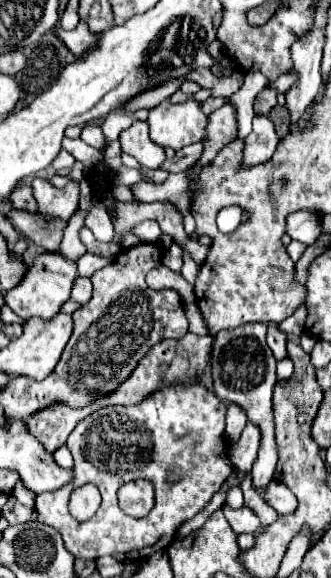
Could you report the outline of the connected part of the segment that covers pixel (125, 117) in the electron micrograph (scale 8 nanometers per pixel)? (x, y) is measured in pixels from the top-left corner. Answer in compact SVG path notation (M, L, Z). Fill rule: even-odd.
M110 112L110 116L106 116L104 126L102 126L106 140L108 142L110 140L118 140L120 132L126 130L126 128L130 128L132 122L134 122L134 118L130 114L126 114L126 112Z

